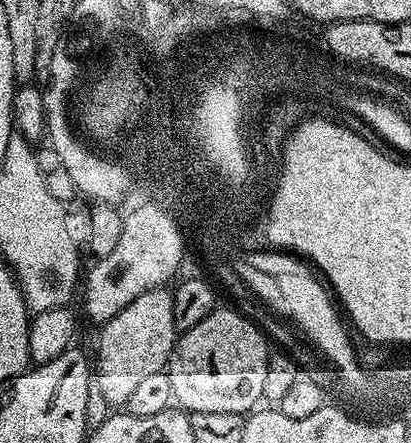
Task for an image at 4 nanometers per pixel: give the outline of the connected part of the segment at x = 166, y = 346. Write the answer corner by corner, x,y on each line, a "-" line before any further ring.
169,288
149,289
116,311
112,319
101,322
98,354
92,357
92,381
100,387
110,407
125,407
140,382
169,366
170,357
174,354
174,342
180,336
172,315
173,298

